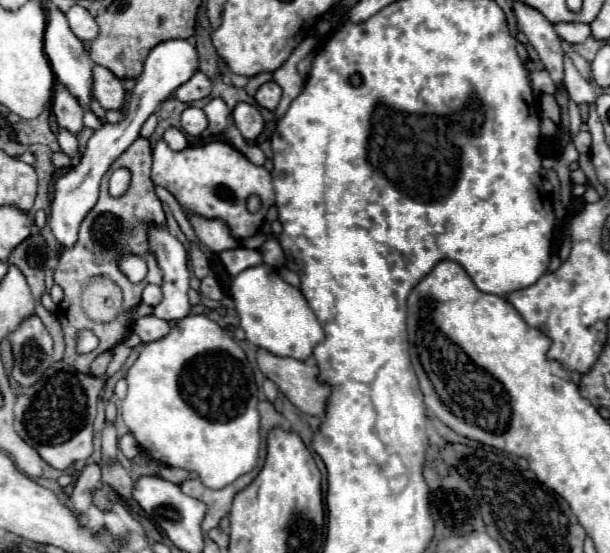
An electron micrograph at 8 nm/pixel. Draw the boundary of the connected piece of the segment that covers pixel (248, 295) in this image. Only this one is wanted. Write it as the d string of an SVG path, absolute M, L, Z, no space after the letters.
M258 264L242 270L232 280L230 294L238 310L240 328L246 332L246 340L258 348L264 348L276 356L308 360L316 344L324 340L324 330L310 310L304 294L284 282L268 264Z

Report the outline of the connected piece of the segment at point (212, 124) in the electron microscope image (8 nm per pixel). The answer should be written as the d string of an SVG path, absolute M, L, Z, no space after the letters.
M222 98L210 100L210 102L204 106L204 112L206 112L206 116L208 116L208 128L210 128L210 132L214 132L214 134L226 132L230 110L228 110L228 106L224 104Z

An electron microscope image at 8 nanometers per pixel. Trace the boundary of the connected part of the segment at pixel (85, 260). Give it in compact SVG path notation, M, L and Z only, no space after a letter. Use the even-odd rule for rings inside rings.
M136 138L132 142L132 146L110 166L110 170L104 174L102 178L102 186L100 186L100 198L98 198L98 204L86 214L86 218L82 220L82 226L80 226L80 236L78 236L78 242L72 246L72 248L66 248L62 252L62 258L54 270L54 282L64 290L64 298L62 302L58 304L58 310L56 310L56 316L64 328L64 340L66 340L66 354L64 354L64 362L74 366L76 370L84 372L84 374L90 374L90 362L106 352L108 348L112 348L114 344L122 342L128 332L132 330L132 322L126 318L124 312L120 312L112 322L92 322L86 318L86 312L82 310L80 306L80 290L86 288L88 280L92 276L108 276L110 280L114 280L122 292L124 292L124 302L122 302L122 308L128 310L132 306L138 306L140 304L140 296L142 296L142 290L146 284L154 282L154 284L162 284L162 272L158 268L158 262L154 258L154 254L150 252L148 248L148 220L150 218L150 212L146 210L156 210L160 208L158 204L158 196L154 194L154 182L150 178L150 166L152 166L152 148L150 148L150 142L146 138ZM120 166L126 166L130 172L132 172L132 184L128 188L128 192L120 198L112 198L108 194L108 178L110 174L114 172L114 168L120 168ZM124 254L136 254L136 256L142 256L148 264L148 274L142 282L134 284L130 282L122 270L118 268L118 260L124 256ZM80 330L90 330L96 334L96 338L100 340L98 348L90 354L78 354L76 352L76 338L78 338L78 332Z

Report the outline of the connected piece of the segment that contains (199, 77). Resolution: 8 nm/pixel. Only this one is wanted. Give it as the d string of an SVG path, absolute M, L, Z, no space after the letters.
M196 72L188 82L184 82L176 92L174 96L182 102L194 102L194 100L202 100L210 94L212 90L212 82L210 78L204 74L204 72Z

